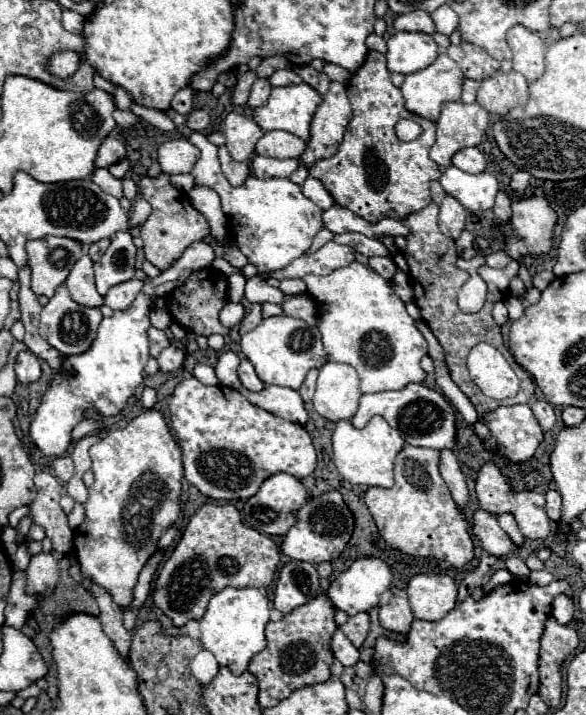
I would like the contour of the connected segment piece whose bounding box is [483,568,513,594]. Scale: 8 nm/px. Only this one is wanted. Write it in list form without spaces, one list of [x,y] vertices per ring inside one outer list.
[[[499,568],[499,570],[495,570],[495,572],[491,574],[491,578],[483,584],[483,592],[489,594],[489,592],[495,590],[497,586],[505,586],[505,584],[509,584],[511,580],[513,580],[513,574],[511,574],[507,568]]]

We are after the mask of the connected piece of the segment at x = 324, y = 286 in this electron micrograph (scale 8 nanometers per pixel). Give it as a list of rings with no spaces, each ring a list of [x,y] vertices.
[[[359,262],[327,276],[309,274],[303,280],[319,308],[319,330],[329,360],[353,366],[361,378],[361,392],[401,390],[411,382],[425,382],[427,374],[419,362],[427,354],[427,340],[415,328],[389,280]]]

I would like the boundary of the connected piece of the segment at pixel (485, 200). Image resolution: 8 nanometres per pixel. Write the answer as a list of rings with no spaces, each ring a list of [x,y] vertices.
[[[449,166],[439,182],[447,194],[457,198],[471,212],[491,210],[495,194],[499,192],[499,182],[493,174],[467,174],[455,166]]]

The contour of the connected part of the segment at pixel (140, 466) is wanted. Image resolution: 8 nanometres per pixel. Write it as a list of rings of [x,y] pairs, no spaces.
[[[147,410],[125,428],[105,430],[103,438],[95,446],[91,446],[89,456],[93,460],[91,470],[95,474],[95,482],[89,488],[89,498],[85,502],[85,520],[75,530],[75,556],[87,580],[107,590],[113,602],[117,602],[119,606],[129,606],[133,602],[133,588],[137,584],[141,568],[157,550],[161,534],[177,520],[181,512],[181,448],[171,436],[165,416],[157,410]]]

